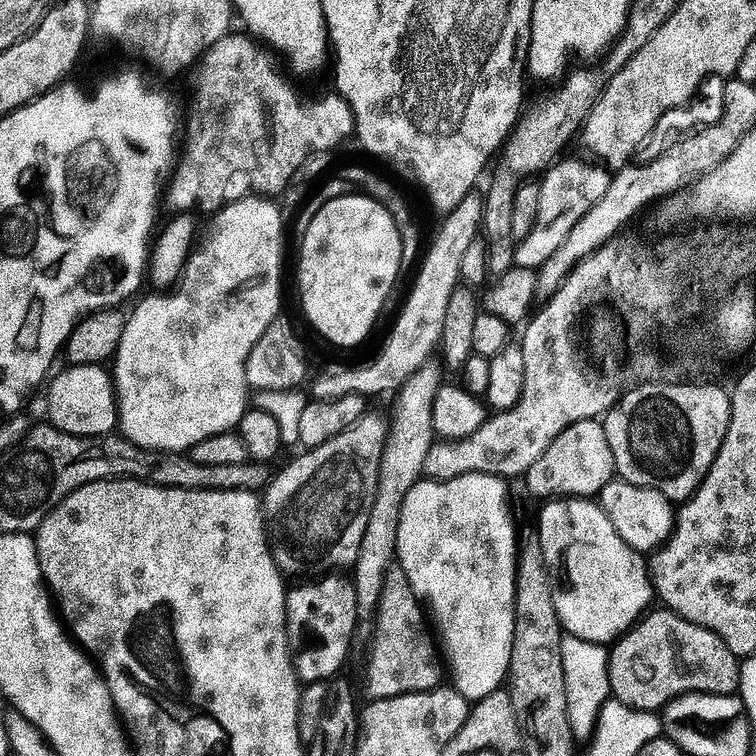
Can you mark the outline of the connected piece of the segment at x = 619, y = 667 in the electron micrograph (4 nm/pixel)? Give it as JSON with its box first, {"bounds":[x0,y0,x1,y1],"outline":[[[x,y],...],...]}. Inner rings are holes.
{"bounds":[608,610,741,713],"outline":[[[652,610],[645,615],[640,623],[633,626],[629,632],[611,645],[608,653],[609,686],[611,695],[618,703],[633,708],[635,711],[663,713],[668,703],[677,700],[679,696],[706,694],[707,696],[735,696],[740,690],[741,657],[735,656],[710,630],[702,626],[694,626],[694,622],[686,622],[677,612],[667,610]]]}

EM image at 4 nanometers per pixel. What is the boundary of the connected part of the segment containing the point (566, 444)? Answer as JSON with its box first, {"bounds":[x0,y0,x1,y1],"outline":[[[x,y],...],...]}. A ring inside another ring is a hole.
{"bounds":[526,420,617,502],"outline":[[[583,420],[574,422],[554,442],[550,448],[530,466],[526,483],[528,492],[537,496],[540,502],[550,500],[586,500],[599,497],[600,491],[617,479],[614,466],[614,454],[610,451],[610,442],[606,438],[606,430],[600,420]]]}

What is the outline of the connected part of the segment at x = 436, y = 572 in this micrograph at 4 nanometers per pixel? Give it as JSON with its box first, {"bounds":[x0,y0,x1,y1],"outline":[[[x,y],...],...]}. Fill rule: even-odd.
{"bounds":[398,472,520,702],"outline":[[[481,472],[453,480],[421,479],[414,490],[406,494],[402,520],[398,522],[398,567],[404,571],[406,578],[410,578],[410,586],[421,605],[431,615],[432,612],[436,615],[435,627],[442,641],[450,680],[452,676],[451,683],[470,702],[486,699],[503,689],[511,670],[520,540],[516,520],[512,517],[512,504],[508,501],[508,488],[504,484],[507,483],[501,477],[487,476]]]}

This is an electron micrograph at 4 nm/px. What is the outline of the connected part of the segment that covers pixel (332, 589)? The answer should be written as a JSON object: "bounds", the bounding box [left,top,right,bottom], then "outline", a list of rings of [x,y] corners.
{"bounds":[288,574,361,685],"outline":[[[324,574],[309,579],[309,584],[288,588],[288,641],[296,673],[305,685],[335,681],[352,652],[356,620],[361,614],[356,605],[356,585],[344,576]]]}

